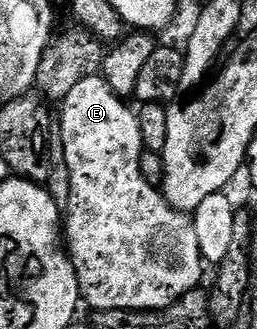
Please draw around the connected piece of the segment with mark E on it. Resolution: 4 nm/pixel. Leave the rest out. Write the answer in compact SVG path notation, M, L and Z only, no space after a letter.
M103 76L87 77L66 95L62 102L64 114L58 117L58 141L64 144L62 156L66 167L70 171L70 199L66 206L66 216L62 221L62 233L66 238L66 248L68 256L72 259L72 266L76 269L76 278L80 284L80 296L85 306L89 305L89 310L103 310L110 308L122 309L164 309L172 305L180 297L186 295L188 291L201 284L200 276L206 270L206 262L200 255L198 247L198 235L192 226L192 217L186 213L180 213L173 205L168 204L163 192L157 186L151 185L143 178L142 167L140 166L140 156L145 151L142 131L140 130L140 119L135 108L128 106L129 102L113 91Z

